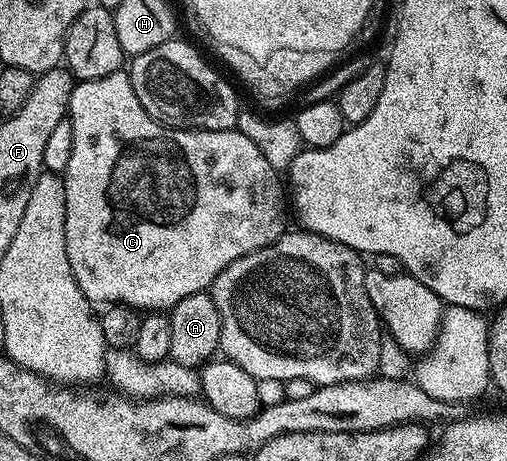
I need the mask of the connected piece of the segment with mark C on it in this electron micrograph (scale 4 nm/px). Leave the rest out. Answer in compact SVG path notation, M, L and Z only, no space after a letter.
M124 69L111 72L111 76L99 76L99 80L78 81L69 100L67 120L73 129L71 160L63 175L65 180L65 239L67 260L79 288L94 304L121 302L138 312L165 312L183 296L208 291L213 282L235 260L256 250L262 250L279 240L286 233L285 210L287 214L287 190L279 171L271 164L255 143L239 129L232 130L179 130L154 122L153 117L139 104L139 96L131 88L131 80Z

